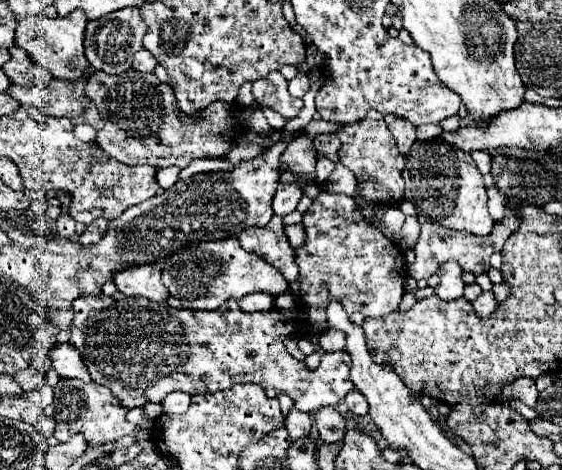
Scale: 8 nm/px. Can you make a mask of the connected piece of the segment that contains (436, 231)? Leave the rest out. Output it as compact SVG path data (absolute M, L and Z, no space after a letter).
M506 204L506 218L498 224L494 224L494 230L490 236L474 236L474 234L468 234L468 232L450 232L448 228L442 228L440 224L436 222L424 222L422 224L422 232L420 232L420 238L414 246L414 252L416 252L416 260L414 264L408 268L412 278L420 280L420 278L430 278L432 272L446 260L456 260L464 272L472 272L472 274L484 274L490 270L490 256L494 252L500 252L506 238L512 234L512 230L516 230L520 226L520 218L514 216L514 212L510 210L510 206Z

